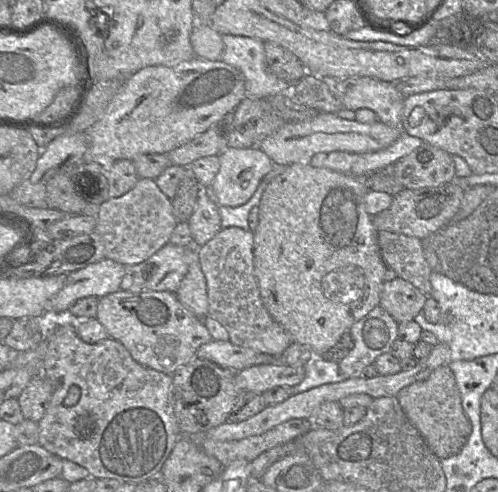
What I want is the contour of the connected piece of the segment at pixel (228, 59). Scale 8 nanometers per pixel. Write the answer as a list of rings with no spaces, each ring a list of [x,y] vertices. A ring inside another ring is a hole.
[[[221,35],[224,50],[221,61],[241,71],[247,96],[268,98],[288,94],[296,83],[283,81],[266,68],[264,42],[244,36]]]

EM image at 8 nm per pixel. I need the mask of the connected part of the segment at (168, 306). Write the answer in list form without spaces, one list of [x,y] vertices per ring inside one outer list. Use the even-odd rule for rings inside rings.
[[[123,290],[99,298],[97,320],[104,326],[108,336],[119,341],[139,364],[172,375],[178,368],[196,357],[198,348],[210,341],[212,337],[203,323],[177,299],[175,293],[167,291],[142,291],[132,293]]]

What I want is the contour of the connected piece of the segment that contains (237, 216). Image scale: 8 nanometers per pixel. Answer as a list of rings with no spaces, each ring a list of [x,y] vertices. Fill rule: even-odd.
[[[273,163],[272,170],[262,179],[257,190],[250,200],[238,207],[220,206],[219,212],[221,216],[222,229],[229,227],[239,227],[245,231],[250,231],[248,225],[248,216],[251,209],[259,206],[261,197],[270,183],[270,181],[281,174],[288,165],[279,165]]]

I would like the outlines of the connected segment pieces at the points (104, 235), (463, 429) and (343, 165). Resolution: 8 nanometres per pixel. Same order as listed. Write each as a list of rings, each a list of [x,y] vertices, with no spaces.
[[[140,178],[125,195],[100,205],[95,233],[104,245],[105,259],[132,266],[145,263],[168,244],[177,224],[171,200],[160,190],[155,180]]]
[[[448,364],[437,367],[427,379],[402,388],[396,397],[409,421],[437,458],[441,460],[454,456],[466,445],[472,433],[472,424],[463,408],[455,375]]]
[[[402,132],[396,141],[384,149],[367,153],[343,151],[317,153],[309,159],[309,164],[356,177],[366,177],[393,165],[423,143],[426,142]]]

